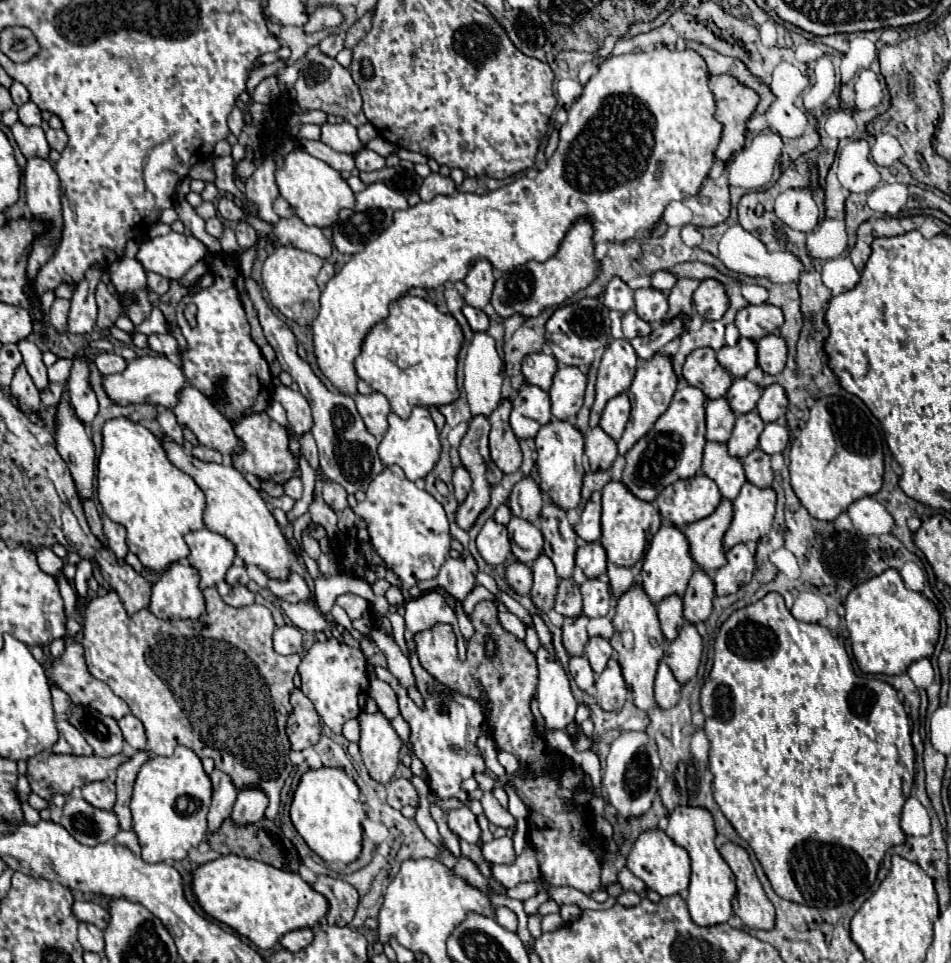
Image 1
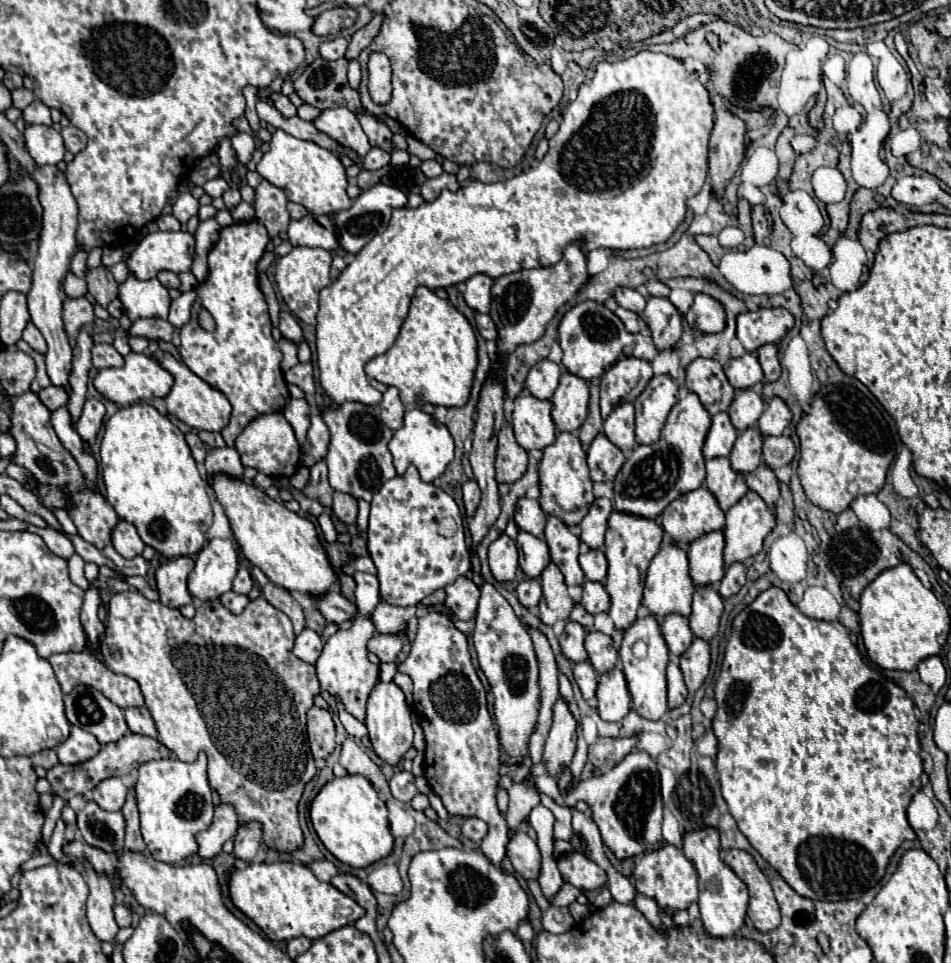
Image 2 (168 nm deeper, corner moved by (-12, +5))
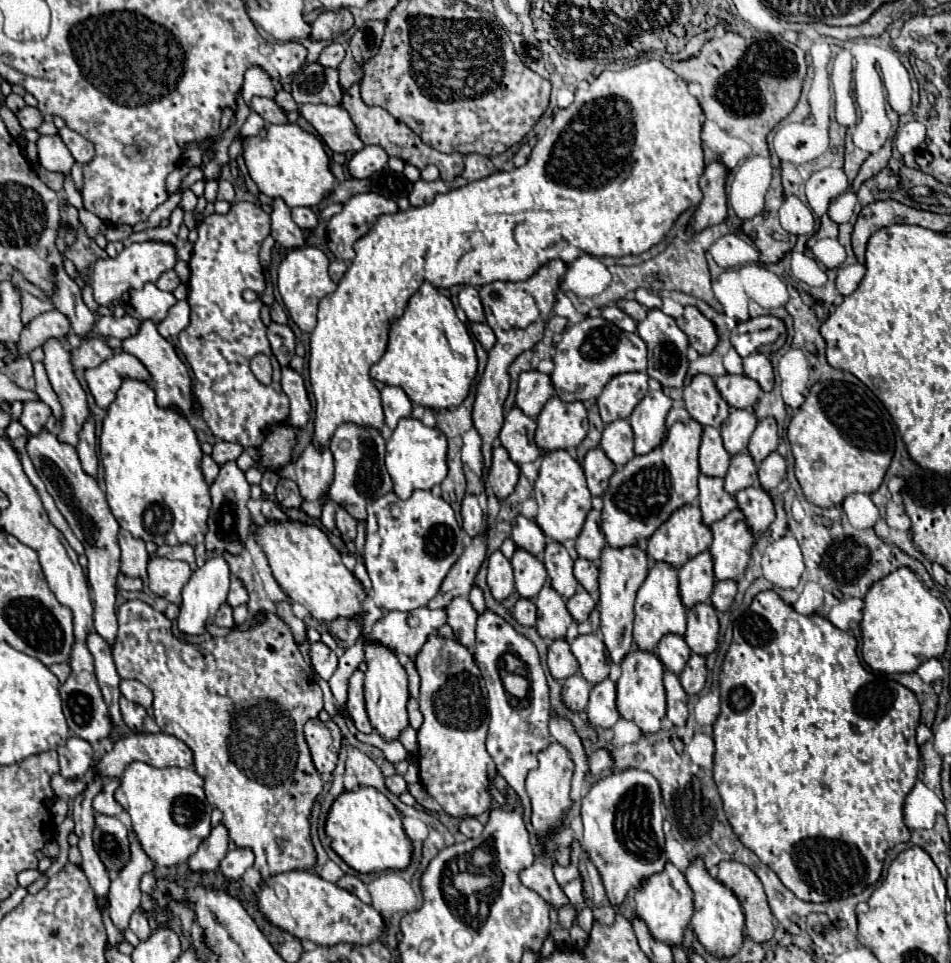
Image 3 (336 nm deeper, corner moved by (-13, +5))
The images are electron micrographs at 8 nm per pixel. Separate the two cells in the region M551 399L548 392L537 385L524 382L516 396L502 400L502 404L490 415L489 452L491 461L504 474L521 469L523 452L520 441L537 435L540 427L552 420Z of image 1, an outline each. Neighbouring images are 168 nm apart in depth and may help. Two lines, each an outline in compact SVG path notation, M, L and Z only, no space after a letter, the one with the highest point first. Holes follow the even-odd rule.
M524 382L512 398L510 425L519 440L537 435L540 427L552 420L551 399L548 392L537 385Z
M506 398L489 417L490 458L504 474L521 469L524 460L520 440L510 425L511 410L512 399Z

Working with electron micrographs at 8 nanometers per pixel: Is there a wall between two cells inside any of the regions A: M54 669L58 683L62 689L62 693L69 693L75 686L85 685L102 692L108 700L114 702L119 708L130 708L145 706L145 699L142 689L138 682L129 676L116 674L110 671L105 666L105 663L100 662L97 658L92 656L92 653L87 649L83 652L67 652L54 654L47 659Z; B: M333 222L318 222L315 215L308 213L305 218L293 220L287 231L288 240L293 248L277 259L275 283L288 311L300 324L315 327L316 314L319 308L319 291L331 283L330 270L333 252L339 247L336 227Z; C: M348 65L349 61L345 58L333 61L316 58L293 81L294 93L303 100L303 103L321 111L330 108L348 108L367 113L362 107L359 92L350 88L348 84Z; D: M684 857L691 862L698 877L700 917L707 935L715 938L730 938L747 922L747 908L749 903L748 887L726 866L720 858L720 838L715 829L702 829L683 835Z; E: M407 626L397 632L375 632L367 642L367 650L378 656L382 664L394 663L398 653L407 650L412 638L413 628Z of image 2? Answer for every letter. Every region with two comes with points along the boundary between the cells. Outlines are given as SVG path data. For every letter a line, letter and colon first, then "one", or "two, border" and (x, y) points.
A: one
B: two, border (293, 247), (321, 247), (332, 252)
C: one
D: one
E: one

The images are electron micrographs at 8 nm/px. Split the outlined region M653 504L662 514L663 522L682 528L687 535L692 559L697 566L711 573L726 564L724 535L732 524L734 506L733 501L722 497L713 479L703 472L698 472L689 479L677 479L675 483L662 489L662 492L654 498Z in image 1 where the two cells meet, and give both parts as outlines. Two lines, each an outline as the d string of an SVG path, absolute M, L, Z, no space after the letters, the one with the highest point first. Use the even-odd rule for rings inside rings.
M698 472L689 479L677 479L662 489L653 504L662 514L663 522L684 528L689 523L704 519L723 499L719 487L705 473Z
M723 498L712 514L682 528L690 544L690 552L697 566L706 572L714 572L726 564L724 535L732 524L733 501Z

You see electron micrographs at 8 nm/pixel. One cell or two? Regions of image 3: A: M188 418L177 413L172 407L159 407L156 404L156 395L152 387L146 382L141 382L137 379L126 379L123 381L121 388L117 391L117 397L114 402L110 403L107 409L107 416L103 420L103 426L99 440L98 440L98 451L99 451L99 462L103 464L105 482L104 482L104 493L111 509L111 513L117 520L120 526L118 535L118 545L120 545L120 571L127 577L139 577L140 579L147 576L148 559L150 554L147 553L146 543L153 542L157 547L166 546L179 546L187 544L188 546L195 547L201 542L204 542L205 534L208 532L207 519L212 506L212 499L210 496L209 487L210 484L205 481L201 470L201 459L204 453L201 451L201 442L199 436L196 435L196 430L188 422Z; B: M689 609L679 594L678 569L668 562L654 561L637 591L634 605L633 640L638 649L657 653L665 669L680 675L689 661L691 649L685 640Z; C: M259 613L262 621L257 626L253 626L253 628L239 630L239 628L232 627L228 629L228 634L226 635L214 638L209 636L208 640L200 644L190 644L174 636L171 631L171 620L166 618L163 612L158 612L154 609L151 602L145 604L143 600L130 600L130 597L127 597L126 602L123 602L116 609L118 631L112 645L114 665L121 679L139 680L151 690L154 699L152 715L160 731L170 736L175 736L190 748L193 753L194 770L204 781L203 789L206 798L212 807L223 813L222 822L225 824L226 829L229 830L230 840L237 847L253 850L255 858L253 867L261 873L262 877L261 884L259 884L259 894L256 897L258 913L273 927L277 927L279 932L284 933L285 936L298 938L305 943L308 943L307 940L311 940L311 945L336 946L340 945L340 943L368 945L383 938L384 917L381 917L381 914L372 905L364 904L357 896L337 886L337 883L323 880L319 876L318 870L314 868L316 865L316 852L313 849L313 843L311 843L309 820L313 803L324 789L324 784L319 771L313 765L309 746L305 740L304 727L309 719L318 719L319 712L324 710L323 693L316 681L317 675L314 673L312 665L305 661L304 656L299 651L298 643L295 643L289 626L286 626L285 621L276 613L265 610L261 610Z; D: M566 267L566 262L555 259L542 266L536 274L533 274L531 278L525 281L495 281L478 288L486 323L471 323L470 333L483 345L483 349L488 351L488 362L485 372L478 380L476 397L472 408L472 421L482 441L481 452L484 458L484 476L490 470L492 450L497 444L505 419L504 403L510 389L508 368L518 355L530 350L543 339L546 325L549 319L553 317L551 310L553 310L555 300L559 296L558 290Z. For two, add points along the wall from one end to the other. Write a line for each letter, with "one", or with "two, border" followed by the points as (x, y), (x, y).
A: two, border (120, 529), (126, 529), (134, 537), (139, 537), (145, 543)
B: two, border (683, 635), (674, 632), (667, 633), (655, 646), (656, 652)
C: two, border (313, 868), (281, 871), (262, 880)
D: two, border (486, 322), (495, 337), (494, 343), (487, 350)

